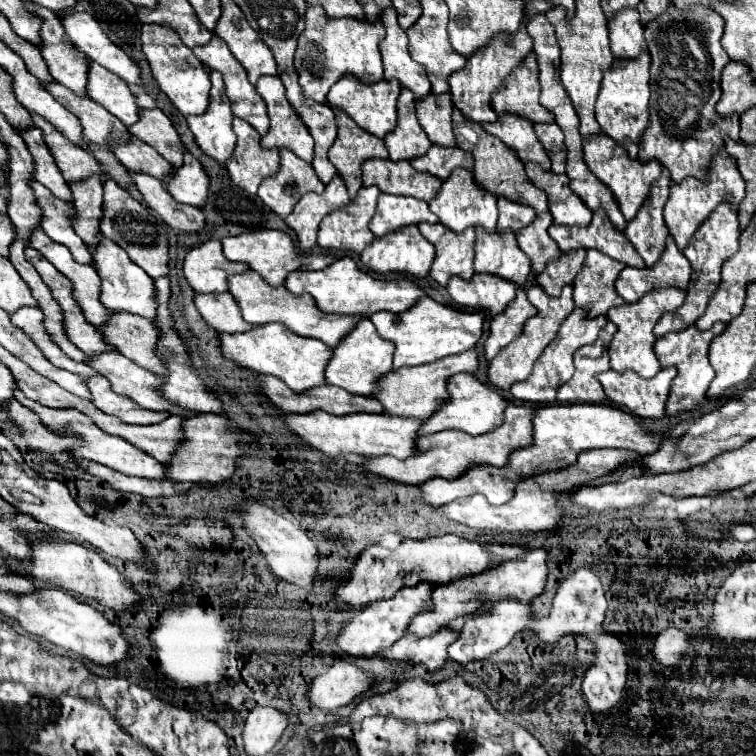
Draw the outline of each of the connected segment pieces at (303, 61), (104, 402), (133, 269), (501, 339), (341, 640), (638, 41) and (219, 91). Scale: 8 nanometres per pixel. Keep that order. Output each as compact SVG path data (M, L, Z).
M309 4L305 14L305 32L299 36L295 52L295 68L299 72L299 84L303 94L315 102L325 102L329 88L343 76L355 74L365 84L375 84L383 78L383 64L379 54L379 42L385 36L381 20L357 20L357 18L329 18L325 8Z
M103 376L89 378L87 386L89 386L89 390L93 394L93 402L99 410L103 410L105 414L113 414L127 424L159 424L171 416L169 412L155 412L155 410L141 408L131 398L115 394L111 390L109 380Z
M99 236L99 248L95 248L91 254L95 260L95 268L99 270L99 276L101 276L101 302L115 312L119 310L119 312L129 312L129 314L155 320L157 300L155 300L153 278L143 268L133 264L127 252L123 252L119 246L115 246L115 242L111 242L105 236Z
M523 288L517 290L517 298L507 304L507 308L491 320L491 334L485 342L485 358L491 362L503 346L515 340L521 334L527 318L535 316L535 306L527 300L527 292Z
M419 582L419 586L399 590L399 594L395 594L395 598L379 600L379 602L363 606L357 612L357 616L349 624L345 624L341 628L341 634L337 636L335 644L343 652L347 652L351 656L375 656L375 654L383 652L385 648L391 648L405 634L409 622L417 614L423 614L423 612L427 612L427 610L433 608L431 592L433 592L435 586L437 584L431 584L431 582Z
M619 10L607 26L615 58L635 58L643 48L647 48L637 10Z
M211 70L211 82L213 86L207 110L199 116L187 116L187 124L195 134L199 148L217 162L225 164L235 148L235 132L231 128L233 112L231 102L225 96L221 74Z

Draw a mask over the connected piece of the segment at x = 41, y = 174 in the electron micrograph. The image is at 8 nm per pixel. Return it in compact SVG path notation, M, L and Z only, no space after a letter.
M31 128L27 132L21 132L21 136L27 142L27 148L31 150L31 154L35 158L35 180L41 182L45 188L49 188L57 198L73 202L71 188L65 182L61 170L57 168L55 158L51 156L51 152L43 140L43 132L39 128Z

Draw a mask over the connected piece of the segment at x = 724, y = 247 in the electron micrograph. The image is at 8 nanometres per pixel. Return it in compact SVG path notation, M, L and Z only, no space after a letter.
M723 200L723 204L719 204L713 214L699 226L699 230L693 234L693 238L689 240L687 248L683 250L683 254L687 256L687 260L691 262L691 282L687 288L687 298L683 302L683 306L675 312L665 312L657 326L655 326L655 336L663 336L667 332L679 332L691 324L695 324L695 320L705 312L705 306L713 294L713 290L719 286L721 282L721 266L723 262L733 254L735 248L739 248L739 236L741 236L741 228L739 228L739 220L737 220L737 212L735 208Z

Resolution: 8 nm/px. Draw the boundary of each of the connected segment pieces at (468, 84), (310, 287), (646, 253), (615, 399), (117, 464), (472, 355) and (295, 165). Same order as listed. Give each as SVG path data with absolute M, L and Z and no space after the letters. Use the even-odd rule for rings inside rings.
M523 18L523 22L519 24L519 30L513 32L513 34L497 34L489 46L483 46L481 50L477 50L475 54L471 54L471 58L467 58L467 64L453 72L449 76L449 86L451 86L451 96L453 96L453 102L455 106L473 122L479 122L479 124L485 124L485 122L495 122L497 120L497 114L491 106L491 94L503 84L503 80L507 78L507 74L523 62L523 58L531 52L533 48L533 40L531 36L527 34L525 30L525 22L527 18Z
M349 256L339 258L331 266L323 270L295 270L287 276L285 286L293 294L311 294L325 314L375 314L379 310L387 312L405 312L411 306L415 306L423 296L425 290L415 284L413 280L385 280L385 278L375 278L369 272L359 270L357 262Z
M663 168L661 176L651 184L651 192L639 214L625 228L627 238L645 260L645 266L653 266L665 250L665 238L669 230L663 220L663 206L669 198L669 182L671 176L667 174L667 168Z
M675 366L661 368L649 380L639 378L633 370L607 370L599 374L597 380L613 404L621 404L627 412L639 418L661 418L665 414L665 402L675 374Z
M19 392L19 398L17 398L17 400L23 402L23 406L35 410L35 414L39 414L39 418L43 420L43 424L49 426L51 430L55 430L55 432L67 432L67 430L73 432L73 434L77 436L77 440L79 440L77 448L73 450L73 456L77 456L77 458L87 458L87 460L93 460L93 462L101 462L101 464L105 464L105 466L109 466L109 468L113 468L113 470L117 470L117 472L131 474L131 476L159 478L159 480L161 480L161 478L163 478L163 480L167 478L167 468L165 468L161 462L157 462L155 458L151 458L147 452L139 450L137 446L129 444L127 440L99 430L97 424L95 424L91 418L87 418L85 414L81 414L79 410L73 410L73 408L67 408L67 410L65 410L65 408L41 406L39 402L29 400L23 392Z
M467 350L463 354L455 354L451 358L441 358L439 362L431 362L431 366L415 366L415 368L401 368L395 372L385 374L377 384L379 392L375 392L375 398L379 398L385 406L387 414L393 416L413 416L419 420L431 418L449 398L447 392L447 380L453 374L459 372L477 372L479 370L479 358L475 350Z
M281 148L281 164L273 176L267 176L257 196L281 218L287 218L299 198L307 192L321 194L325 184L317 178L313 166L301 158L297 158L289 148Z

